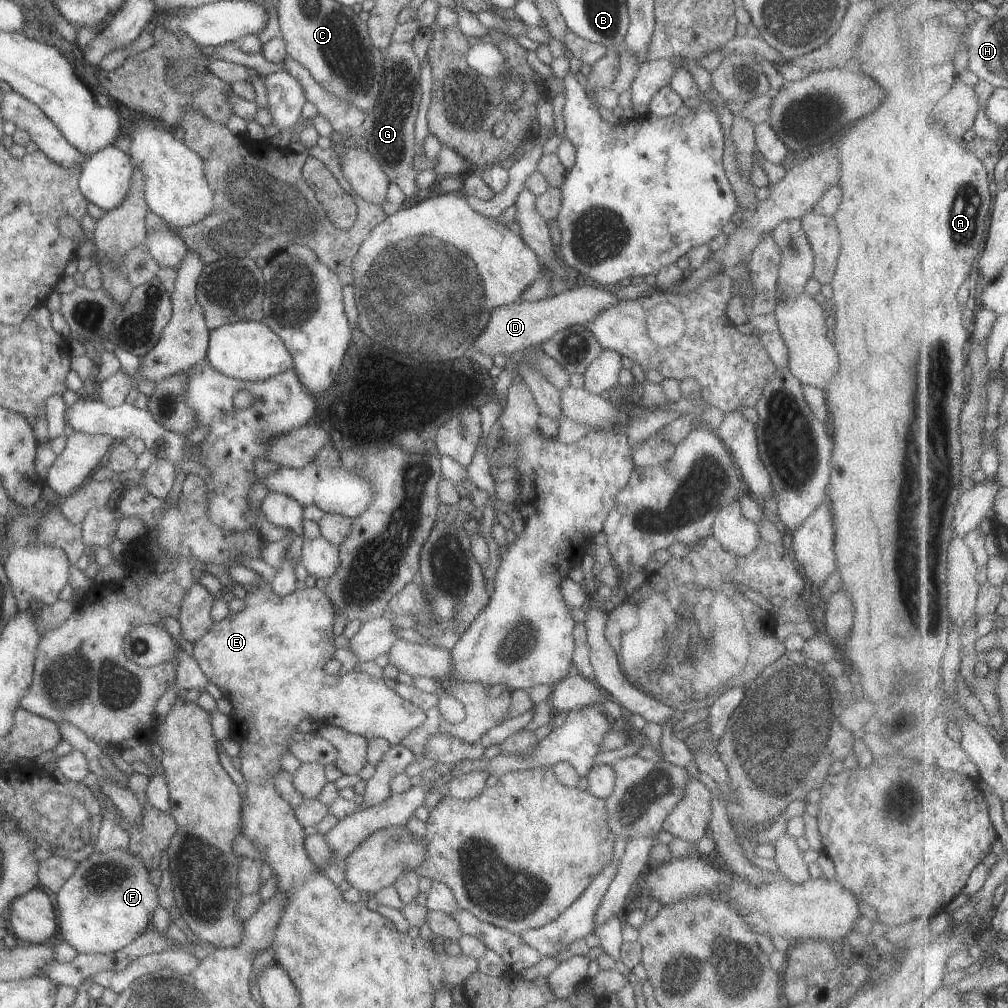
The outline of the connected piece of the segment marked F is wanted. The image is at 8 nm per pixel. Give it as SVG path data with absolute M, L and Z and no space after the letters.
M109 849L103 852L93 851L88 858L84 858L78 862L75 872L61 885L61 888L55 893L55 908L57 908L57 930L65 941L76 953L110 953L115 952L118 948L125 946L134 938L137 938L150 924L150 916L152 910L158 905L157 888L149 882L149 869L146 868L144 862L139 860L138 856L131 855L127 850Z

